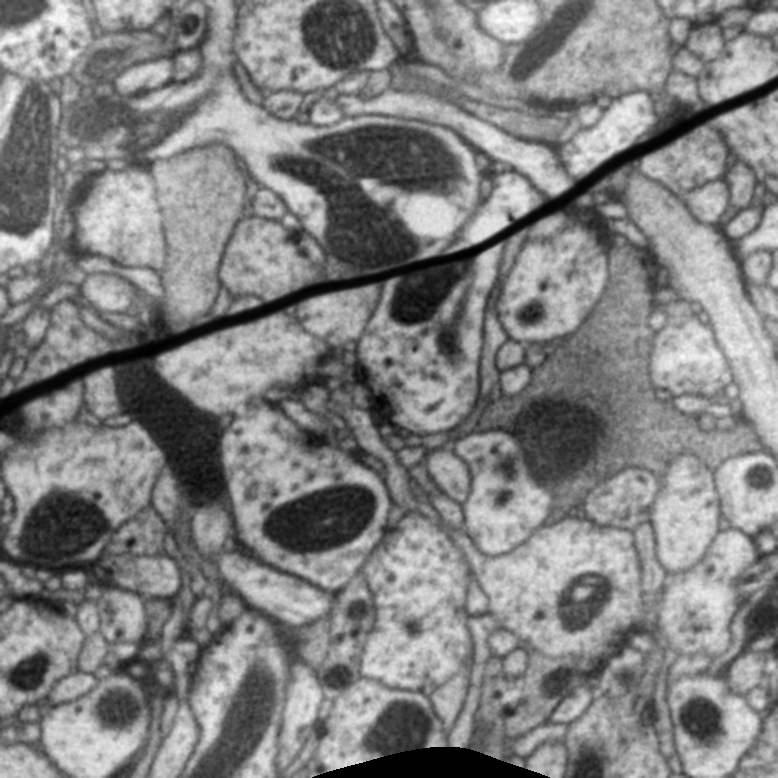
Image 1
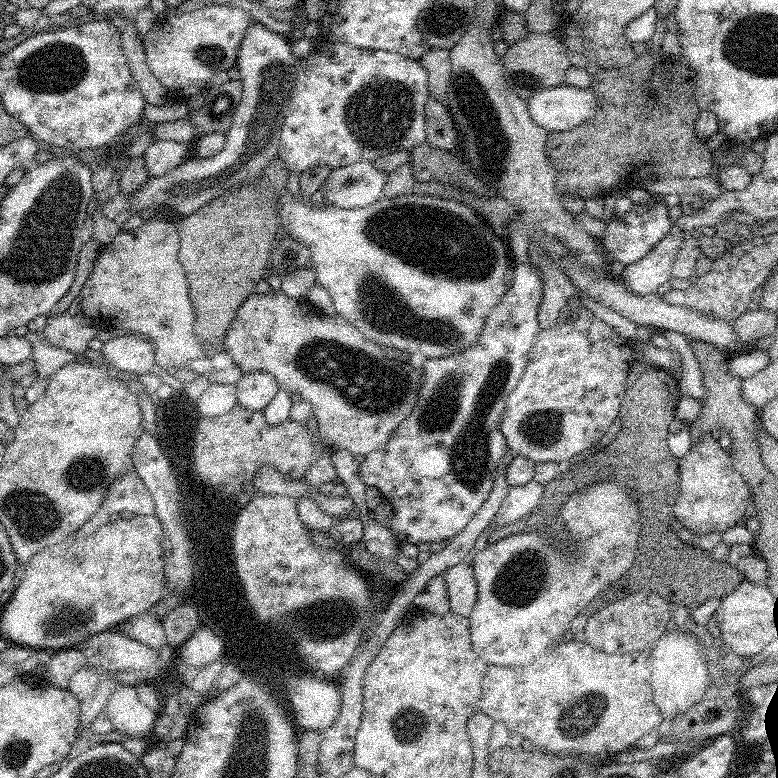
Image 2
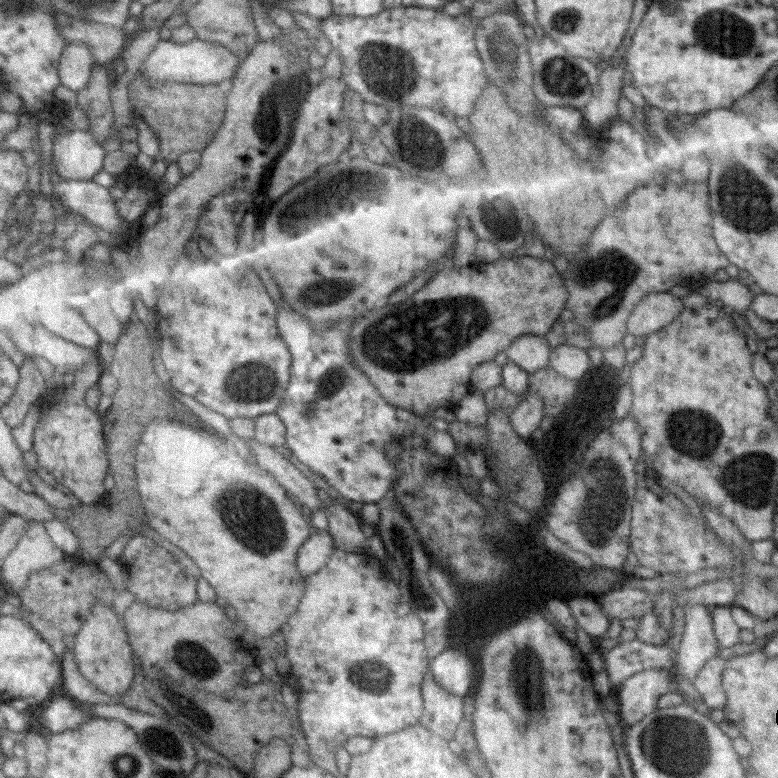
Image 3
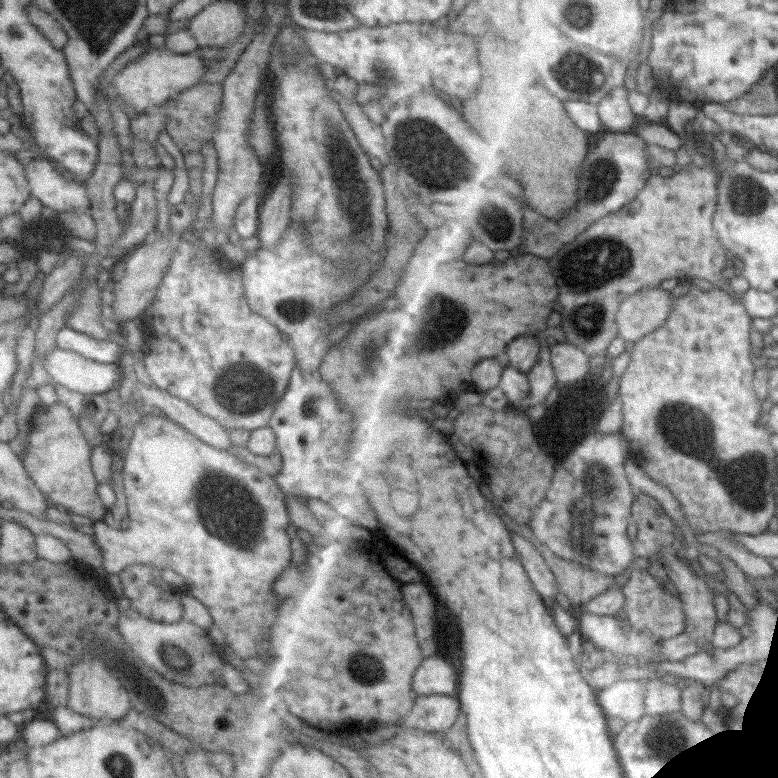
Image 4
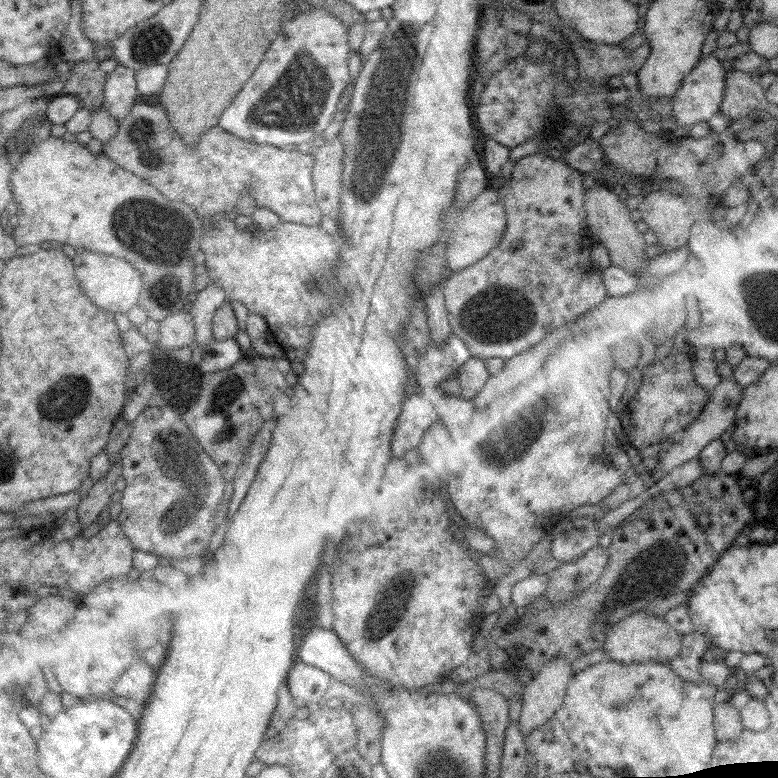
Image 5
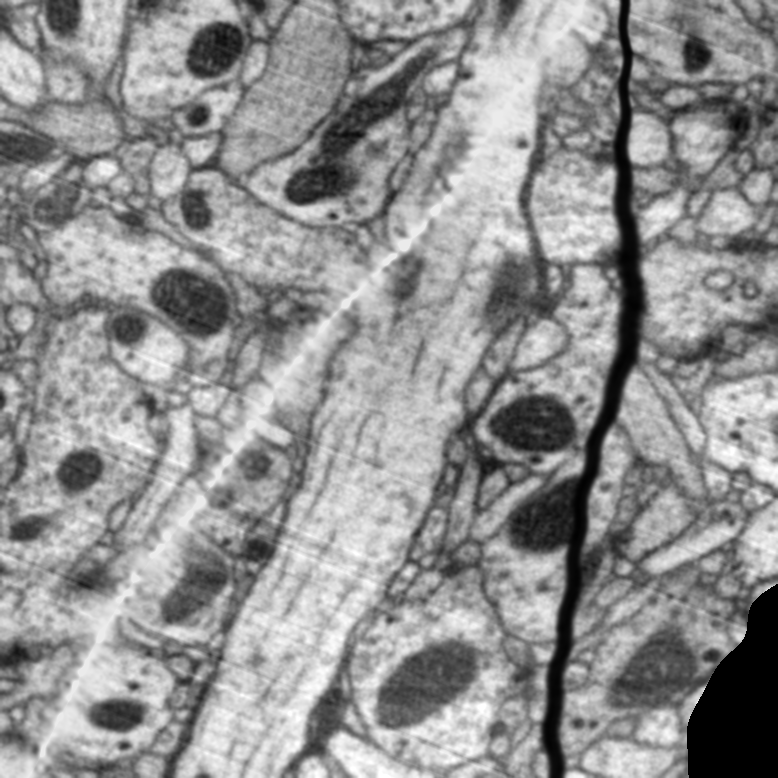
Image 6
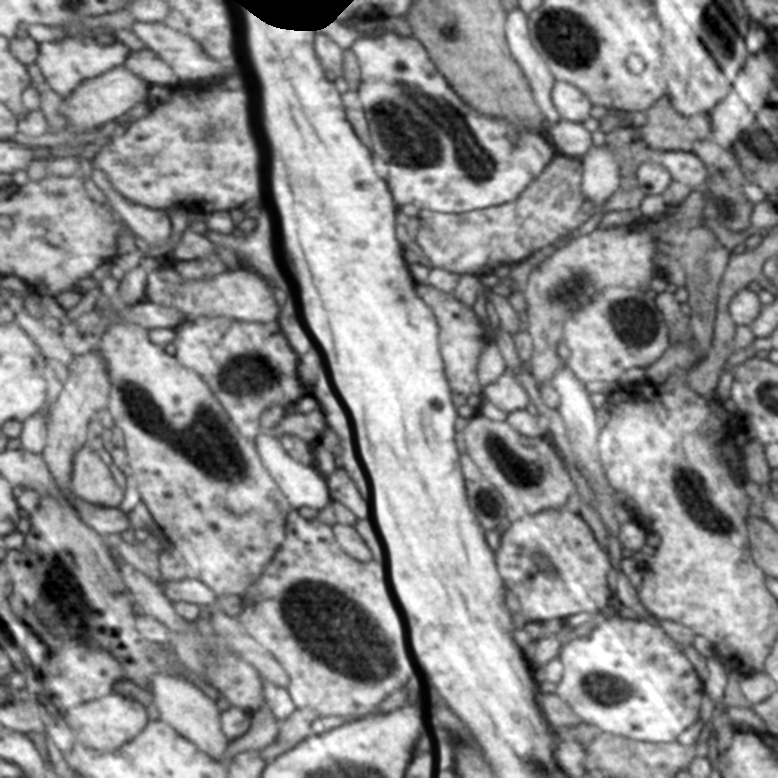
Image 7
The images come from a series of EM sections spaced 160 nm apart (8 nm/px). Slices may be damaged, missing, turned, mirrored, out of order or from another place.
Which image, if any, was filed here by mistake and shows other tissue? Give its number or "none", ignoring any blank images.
none

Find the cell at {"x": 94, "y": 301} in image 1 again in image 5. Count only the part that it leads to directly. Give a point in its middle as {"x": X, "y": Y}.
{"x": 113, "y": 286}

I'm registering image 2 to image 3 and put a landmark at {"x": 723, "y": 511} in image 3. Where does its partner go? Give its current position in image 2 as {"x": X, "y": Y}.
{"x": 60, "y": 554}

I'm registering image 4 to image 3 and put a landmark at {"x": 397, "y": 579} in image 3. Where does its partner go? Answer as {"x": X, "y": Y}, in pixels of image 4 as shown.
{"x": 392, "y": 572}

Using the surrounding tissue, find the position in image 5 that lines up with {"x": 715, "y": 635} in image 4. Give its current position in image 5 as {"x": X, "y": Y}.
{"x": 43, "y": 601}

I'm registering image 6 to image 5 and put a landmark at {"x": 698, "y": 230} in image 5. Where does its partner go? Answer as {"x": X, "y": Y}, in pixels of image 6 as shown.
{"x": 694, "y": 351}

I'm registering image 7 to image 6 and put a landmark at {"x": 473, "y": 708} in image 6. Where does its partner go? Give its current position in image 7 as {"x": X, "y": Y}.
{"x": 302, "y": 659}

